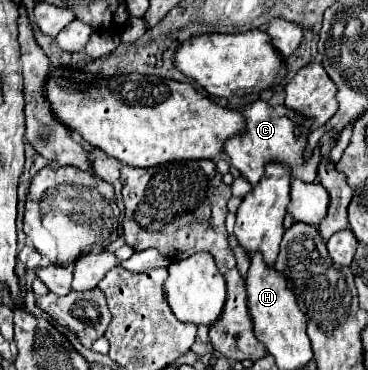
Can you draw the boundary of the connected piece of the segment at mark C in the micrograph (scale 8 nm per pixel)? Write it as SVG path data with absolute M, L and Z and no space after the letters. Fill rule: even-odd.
M253 101L249 105L245 105L243 109L243 117L245 117L245 131L227 139L223 143L223 153L227 153L229 163L251 183L255 185L261 175L263 175L263 167L265 163L277 161L277 163L285 163L287 167L295 167L305 163L303 159L303 149L307 145L307 131L309 131L309 119L289 111L285 105L277 105L273 107L267 101ZM301 123L303 125L303 135L297 139L295 137L295 125Z

